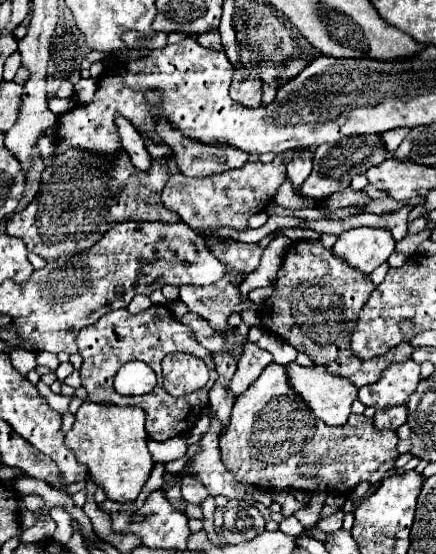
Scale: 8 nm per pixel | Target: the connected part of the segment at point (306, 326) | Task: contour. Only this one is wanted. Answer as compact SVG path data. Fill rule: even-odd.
M294 241L284 255L282 267L272 287L272 297L260 309L264 329L306 353L316 365L328 365L330 373L350 379L356 387L378 381L390 363L410 359L412 347L402 343L400 347L390 349L386 355L376 357L374 361L370 359L356 363L356 357L350 353L350 329L342 329L338 323L342 323L342 317L356 317L352 303L356 303L356 297L370 297L376 285L372 283L370 275L358 273L358 269L352 269L346 261L340 261L340 257L336 257L320 241ZM312 313L316 315L314 319L322 323L312 323Z

